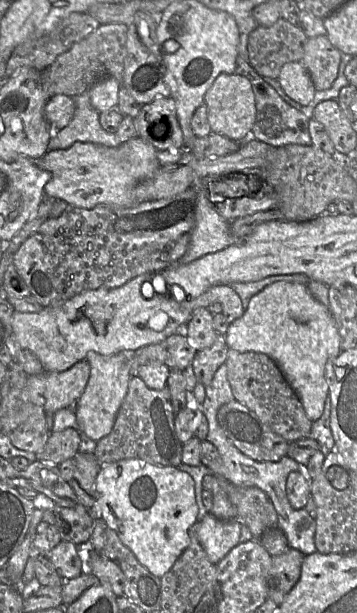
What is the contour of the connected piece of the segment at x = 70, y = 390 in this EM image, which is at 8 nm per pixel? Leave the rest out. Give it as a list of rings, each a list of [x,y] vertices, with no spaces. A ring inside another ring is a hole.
[[[84,359],[62,372],[44,372],[28,376],[26,387],[30,402],[42,406],[46,413],[55,413],[59,409],[74,407],[87,385],[90,365]]]

